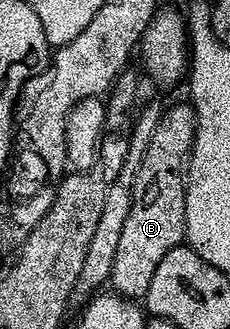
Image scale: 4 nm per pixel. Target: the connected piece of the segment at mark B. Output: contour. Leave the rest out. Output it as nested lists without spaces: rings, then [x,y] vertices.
[[[187,102],[169,111],[167,108],[161,114],[154,137],[150,137],[150,145],[146,145],[146,157],[142,157],[142,165],[138,165],[138,173],[134,177],[130,211],[113,259],[110,287],[115,294],[133,301],[143,300],[144,294],[150,289],[150,277],[154,277],[154,269],[158,269],[158,261],[162,261],[170,249],[185,242],[184,181],[186,160],[192,154],[195,136],[196,111]]]

